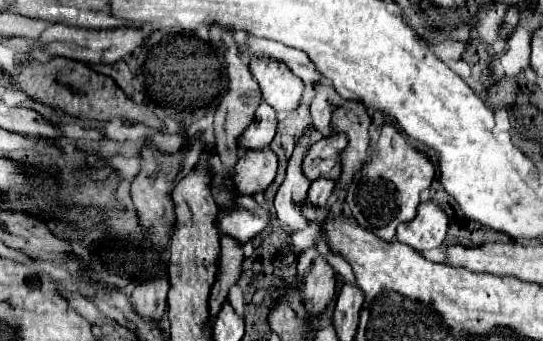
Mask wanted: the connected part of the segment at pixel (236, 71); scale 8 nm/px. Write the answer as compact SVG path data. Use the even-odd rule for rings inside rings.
M214 24L214 28L208 28L210 40L214 46L218 46L226 58L226 70L228 70L228 78L230 78L230 86L226 96L222 98L216 114L214 114L214 146L216 152L222 160L224 172L230 172L230 168L236 164L234 160L238 160L238 146L236 146L236 138L238 134L244 132L244 128L252 122L254 112L260 104L260 88L258 82L254 80L254 76L248 70L248 64L242 62L242 58L238 56L238 42L234 38L234 30L232 28L218 28L218 24Z

